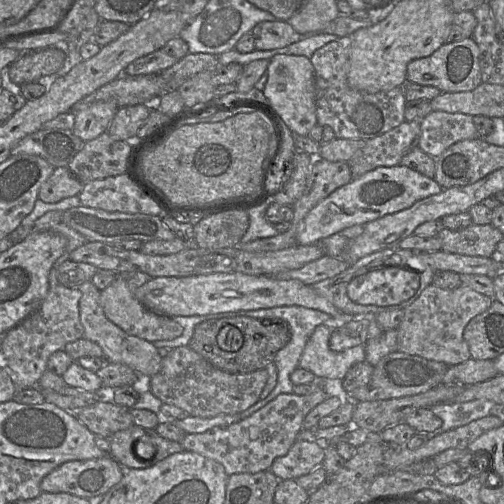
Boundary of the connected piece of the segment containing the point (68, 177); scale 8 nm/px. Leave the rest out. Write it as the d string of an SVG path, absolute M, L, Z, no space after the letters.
M57 167L39 190L39 199L56 203L65 198L78 196L84 184L68 169Z

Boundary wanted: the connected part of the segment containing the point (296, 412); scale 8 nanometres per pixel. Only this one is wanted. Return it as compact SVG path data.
M317 379L310 384L310 394L280 394L251 416L228 427L214 427L203 433L186 434L181 442L183 450L199 453L222 464L228 476L270 470L273 461L284 456L301 438L306 415L327 398Z

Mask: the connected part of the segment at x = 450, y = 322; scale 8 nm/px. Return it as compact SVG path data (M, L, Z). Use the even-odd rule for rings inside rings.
M431 283L404 310L404 318L397 328L398 351L443 362L448 366L467 361L471 354L463 336L465 327L471 319L485 312L493 300L494 298L480 294L465 284L449 290Z

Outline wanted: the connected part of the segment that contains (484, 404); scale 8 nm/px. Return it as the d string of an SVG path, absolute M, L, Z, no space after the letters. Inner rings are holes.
M486 399L466 402L444 402L431 407L442 420L440 431L448 431L496 413L497 406Z

